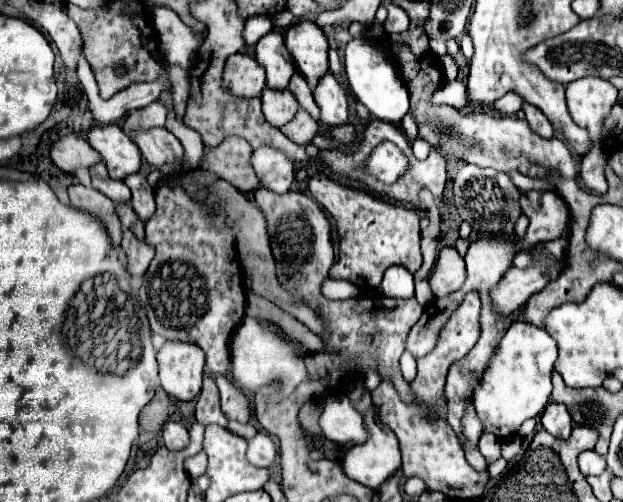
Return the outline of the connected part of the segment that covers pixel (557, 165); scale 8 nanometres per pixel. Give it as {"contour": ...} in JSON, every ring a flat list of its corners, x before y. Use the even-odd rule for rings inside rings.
{"contour":[[377,19,365,29,367,41,391,49,391,59,397,65,401,79,407,85,409,91,409,113,415,117,415,123,419,127,419,139,427,141,433,149,439,149,445,153,447,159,461,159,465,163,473,163,479,167,493,167,497,171,519,171,521,175,539,177,549,181,549,175,557,169,563,177,575,179,579,173,579,161,571,155,567,143,563,143,559,137,543,139,539,137,525,119,517,117,497,117,485,111,477,113,463,113,451,105,433,105,431,95,439,91,445,85,445,77,441,73,439,57,433,51,427,51,425,55,417,57,409,49,409,45,397,45,389,41,387,31,383,29,383,23]]}

